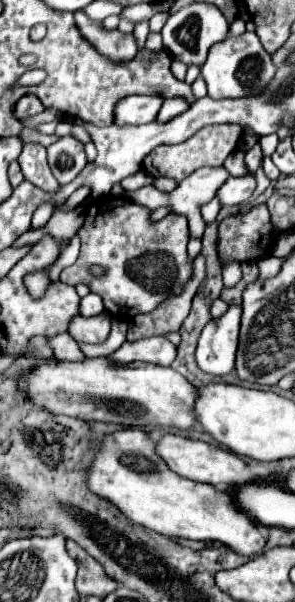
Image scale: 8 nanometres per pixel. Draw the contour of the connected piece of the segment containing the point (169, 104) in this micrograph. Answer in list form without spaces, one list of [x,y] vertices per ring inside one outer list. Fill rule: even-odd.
[[[167,98],[163,102],[159,114],[157,114],[157,122],[169,122],[171,118],[183,114],[187,108],[189,108],[187,100],[183,100],[183,98]]]

